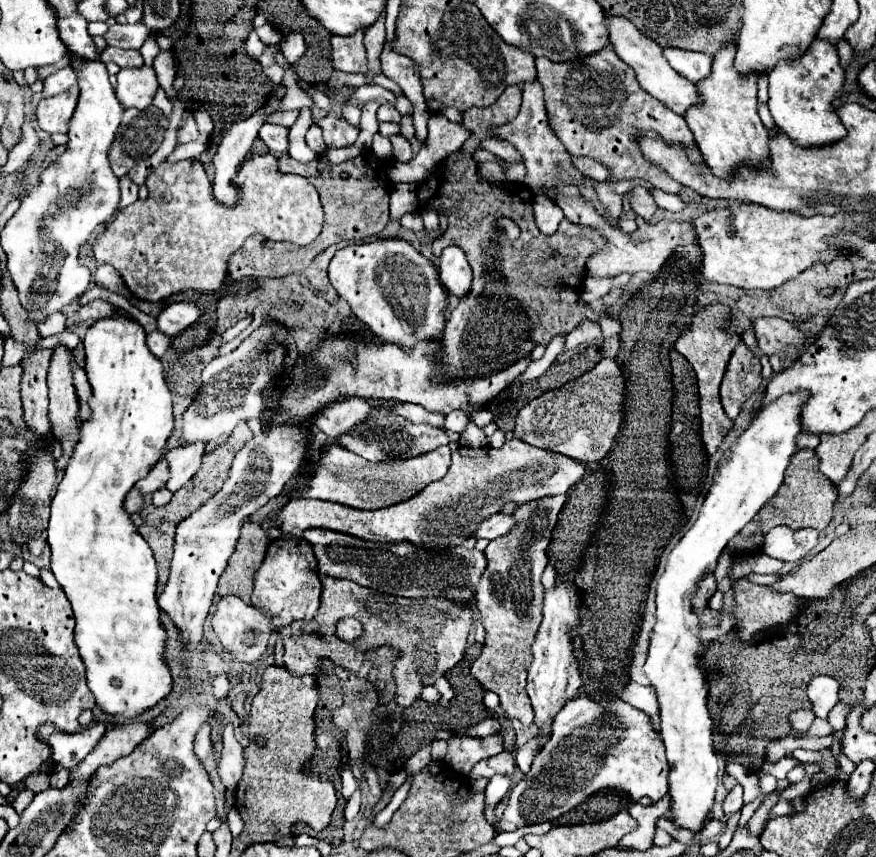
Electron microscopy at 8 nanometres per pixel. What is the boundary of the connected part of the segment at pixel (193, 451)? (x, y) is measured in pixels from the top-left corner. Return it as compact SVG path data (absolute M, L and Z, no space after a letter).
M192 443L168 451L164 455L164 459L170 465L170 481L166 489L176 493L180 487L184 487L198 471L204 453L206 453L206 443Z

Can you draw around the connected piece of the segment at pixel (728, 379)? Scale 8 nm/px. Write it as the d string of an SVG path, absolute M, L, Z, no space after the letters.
M740 341L734 349L734 355L726 367L722 385L720 385L720 399L726 415L736 419L742 405L758 391L762 385L762 367L760 361L748 351L748 347Z

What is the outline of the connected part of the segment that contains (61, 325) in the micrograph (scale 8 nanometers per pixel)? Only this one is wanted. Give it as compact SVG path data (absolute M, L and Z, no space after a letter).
M56 313L56 315L48 315L48 319L40 321L38 323L38 333L42 337L48 337L48 335L58 335L66 329L66 315L64 313Z

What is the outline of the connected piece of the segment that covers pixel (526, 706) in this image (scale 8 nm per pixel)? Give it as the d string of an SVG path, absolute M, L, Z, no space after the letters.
M556 495L526 503L516 509L520 523L514 527L514 531L490 541L484 551L488 557L488 567L478 583L474 597L486 633L482 655L474 661L474 677L484 689L498 693L506 715L520 719L522 725L532 723L532 705L526 695L526 677L532 663L530 647L542 623L544 589L540 575L548 563L546 547L550 543L550 535L556 527L564 501L564 495Z

